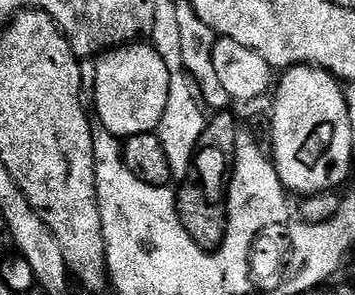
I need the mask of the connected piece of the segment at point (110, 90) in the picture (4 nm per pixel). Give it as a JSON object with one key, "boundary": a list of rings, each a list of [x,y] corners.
{"boundary":[[[137,41],[123,47],[114,47],[110,51],[104,52],[95,60],[96,63],[96,115],[100,118],[99,126],[117,137],[127,137],[129,135],[146,135],[155,132],[162,121],[162,113],[166,109],[166,97],[168,96],[168,68],[164,66],[160,54],[147,42]]]}

